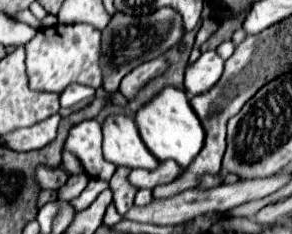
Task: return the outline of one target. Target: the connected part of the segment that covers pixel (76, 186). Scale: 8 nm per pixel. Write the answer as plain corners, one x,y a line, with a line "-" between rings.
85,173
70,176
65,185
57,190
58,199
69,202
78,197
87,186
88,181
89,178

